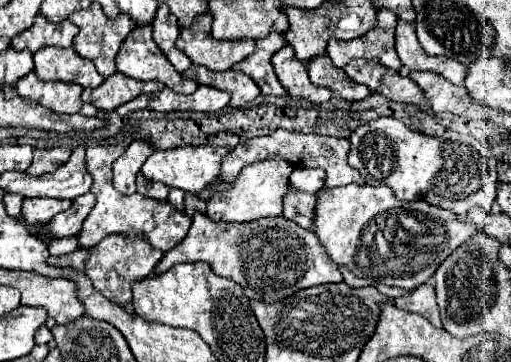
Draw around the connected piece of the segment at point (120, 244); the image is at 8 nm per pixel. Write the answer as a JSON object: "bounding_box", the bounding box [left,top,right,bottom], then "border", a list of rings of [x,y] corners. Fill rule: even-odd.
{"bounding_box":[48,236,164,304],"border":[[[112,236],[112,238],[104,238],[104,242],[100,242],[100,246],[96,246],[96,250],[80,250],[78,248],[66,256],[50,256],[48,264],[60,266],[60,268],[82,270],[84,274],[90,276],[94,288],[98,292],[102,292],[108,300],[112,300],[116,304],[126,304],[132,300],[132,282],[152,274],[152,270],[162,260],[162,256],[164,256],[164,252],[152,248],[144,236],[140,236],[140,238]]]}

